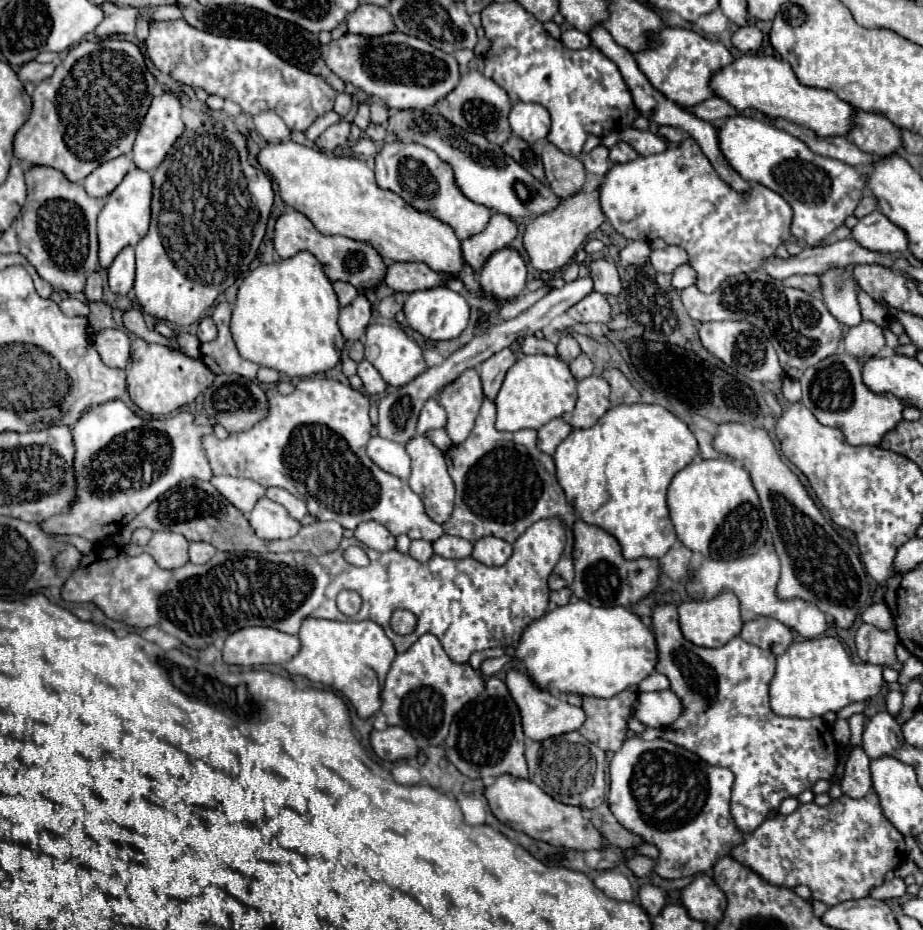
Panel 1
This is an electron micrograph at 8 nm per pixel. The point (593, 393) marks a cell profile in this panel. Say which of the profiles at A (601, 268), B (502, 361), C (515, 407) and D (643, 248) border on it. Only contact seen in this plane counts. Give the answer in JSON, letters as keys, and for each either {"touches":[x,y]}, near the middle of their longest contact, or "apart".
{"A":"apart","B":"apart","C":{"touches":[575,401]},"D":"apart"}

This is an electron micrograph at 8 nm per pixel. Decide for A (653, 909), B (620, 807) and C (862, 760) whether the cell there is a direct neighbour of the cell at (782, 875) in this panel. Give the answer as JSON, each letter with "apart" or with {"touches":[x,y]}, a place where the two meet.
{"A":"apart","B":{"touches":[736,845]},"C":{"touches":[857,798]}}

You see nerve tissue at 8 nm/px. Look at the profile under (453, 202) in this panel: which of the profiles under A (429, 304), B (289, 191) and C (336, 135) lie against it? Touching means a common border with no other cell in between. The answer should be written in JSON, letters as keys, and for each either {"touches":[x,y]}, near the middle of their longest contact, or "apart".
{"A":"apart","B":{"touches":[412,206]},"C":"apart"}

